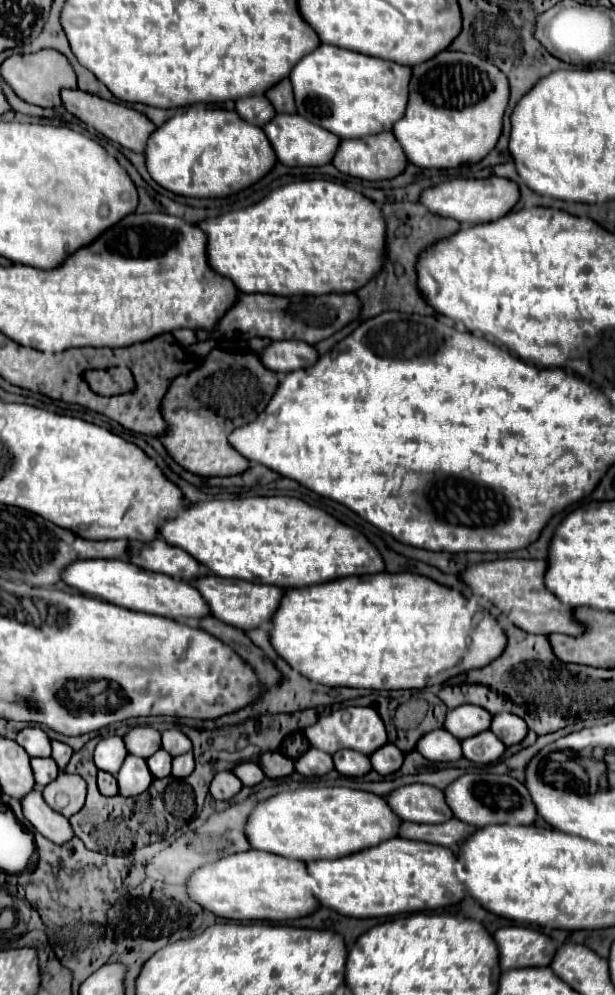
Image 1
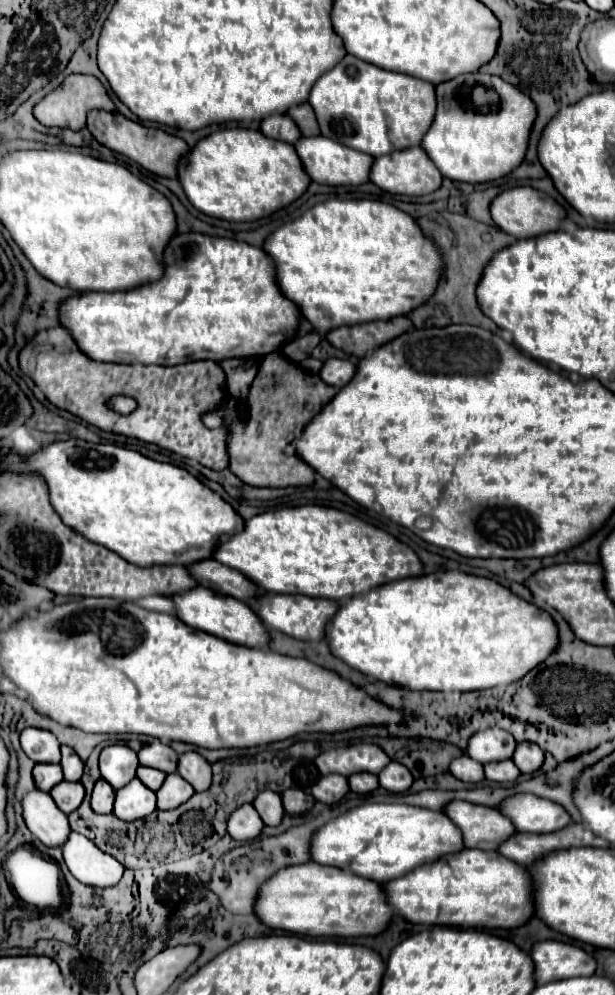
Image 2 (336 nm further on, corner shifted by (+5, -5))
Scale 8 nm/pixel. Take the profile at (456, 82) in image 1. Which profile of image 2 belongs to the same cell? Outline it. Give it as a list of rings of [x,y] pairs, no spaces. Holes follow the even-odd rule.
[[[483,72],[463,74],[457,76],[455,80],[437,86],[437,114],[421,146],[425,148],[425,152],[429,154],[429,158],[435,162],[435,166],[441,170],[445,178],[471,182],[471,184],[491,182],[507,176],[523,162],[535,118],[537,118],[535,102],[515,86],[507,84],[497,76],[483,74]]]

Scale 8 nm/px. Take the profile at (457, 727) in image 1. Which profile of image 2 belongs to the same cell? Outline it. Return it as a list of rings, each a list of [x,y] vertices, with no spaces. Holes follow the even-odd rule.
[[[487,728],[477,732],[471,740],[469,740],[469,748],[467,748],[467,756],[471,756],[473,760],[481,762],[481,764],[489,764],[489,762],[501,762],[513,756],[515,752],[515,738],[501,730],[501,728]]]

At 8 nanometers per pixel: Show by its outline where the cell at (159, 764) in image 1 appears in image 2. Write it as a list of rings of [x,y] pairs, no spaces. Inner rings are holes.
[[[139,766],[139,768],[137,768],[137,778],[139,778],[149,790],[153,790],[153,792],[163,784],[165,776],[167,776],[165,772],[155,770],[155,768],[147,768],[147,766]]]

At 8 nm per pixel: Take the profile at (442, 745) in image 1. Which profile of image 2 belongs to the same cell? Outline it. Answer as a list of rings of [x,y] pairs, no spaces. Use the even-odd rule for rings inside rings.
[[[467,754],[451,762],[451,774],[461,782],[471,782],[471,784],[477,784],[485,778],[483,766],[479,762],[473,762],[473,758],[469,758]]]

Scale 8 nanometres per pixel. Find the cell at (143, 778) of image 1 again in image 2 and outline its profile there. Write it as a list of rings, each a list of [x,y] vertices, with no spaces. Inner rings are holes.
[[[133,778],[127,786],[117,790],[113,814],[119,820],[133,822],[149,816],[153,810],[155,810],[155,792],[145,788],[145,784],[139,778]]]

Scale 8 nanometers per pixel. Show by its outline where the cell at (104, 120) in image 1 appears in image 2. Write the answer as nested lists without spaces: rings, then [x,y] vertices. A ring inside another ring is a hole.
[[[93,110],[93,112],[89,112],[87,128],[89,128],[89,132],[95,136],[95,140],[99,144],[103,144],[103,146],[107,146],[107,148],[135,160],[145,170],[149,170],[149,172],[153,172],[157,176],[165,176],[165,178],[177,178],[179,158],[185,156],[191,150],[185,140],[175,138],[175,136],[163,132],[161,128],[147,128],[147,126],[141,126],[139,122],[131,122],[121,114]]]

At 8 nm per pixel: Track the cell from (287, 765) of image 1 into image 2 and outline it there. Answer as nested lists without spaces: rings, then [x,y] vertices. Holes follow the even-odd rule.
[[[287,790],[283,796],[283,806],[285,806],[285,812],[287,814],[293,814],[293,816],[299,816],[299,814],[305,814],[307,810],[311,810],[315,806],[315,798],[303,790]]]

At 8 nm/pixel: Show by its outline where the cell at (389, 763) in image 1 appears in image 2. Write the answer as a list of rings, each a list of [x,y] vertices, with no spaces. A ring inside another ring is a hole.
[[[391,762],[379,774],[379,784],[385,790],[389,790],[389,792],[405,792],[405,790],[409,790],[413,780],[415,778],[411,776],[411,772],[403,764],[399,764],[399,762]]]

